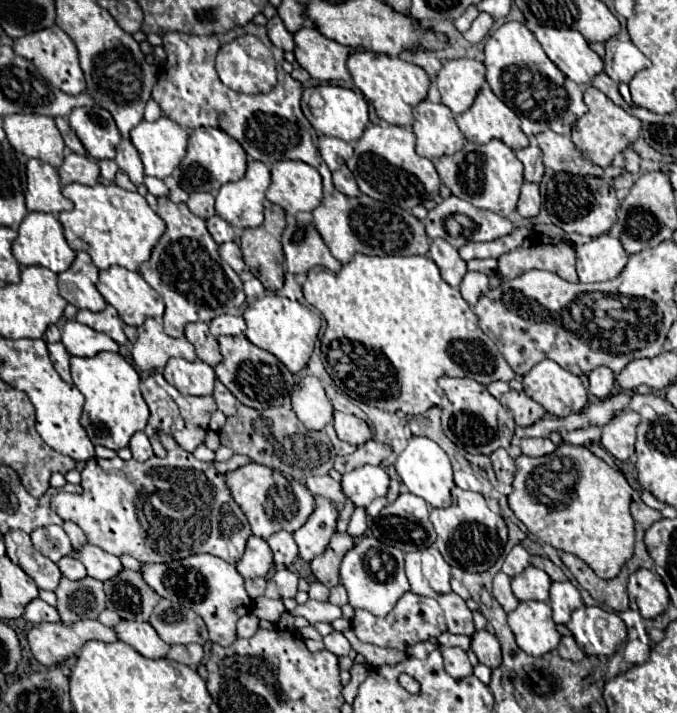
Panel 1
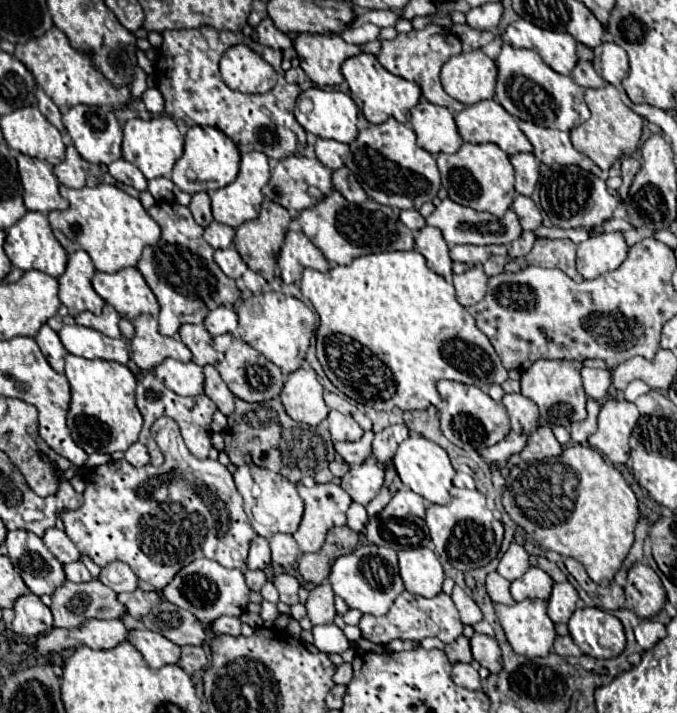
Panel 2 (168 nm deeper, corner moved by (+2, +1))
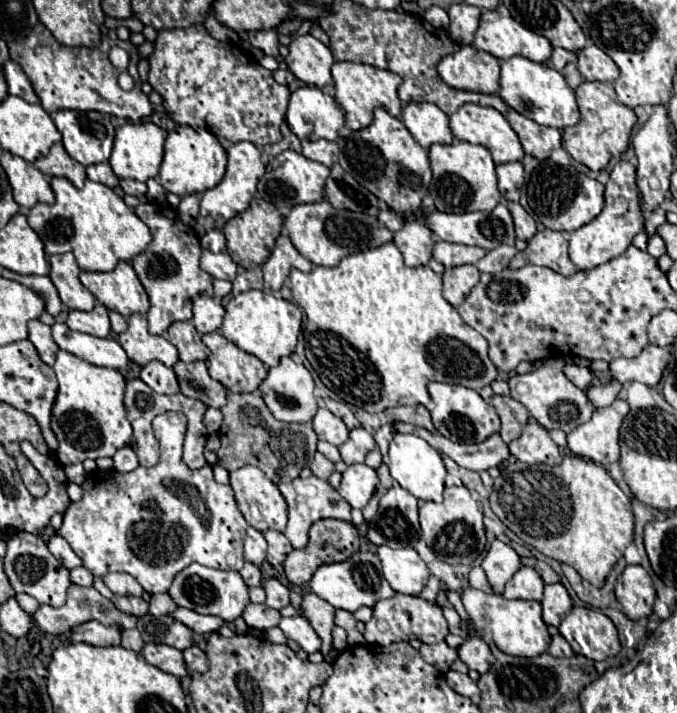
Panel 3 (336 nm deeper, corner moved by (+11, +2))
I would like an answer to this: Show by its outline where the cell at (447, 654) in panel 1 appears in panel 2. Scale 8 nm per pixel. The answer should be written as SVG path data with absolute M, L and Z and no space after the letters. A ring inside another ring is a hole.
M456 663L452 669L452 679L456 685L466 687L466 689L472 689L472 691L482 689L482 681L480 681L478 671L472 669L468 663Z

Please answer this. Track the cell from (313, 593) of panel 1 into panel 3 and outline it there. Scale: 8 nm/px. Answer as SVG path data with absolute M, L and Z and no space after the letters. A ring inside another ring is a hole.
M309 592L303 596L303 614L305 620L309 620L309 624L313 626L313 630L321 636L323 646L321 646L321 654L325 656L325 662L333 662L335 654L333 654L333 644L331 644L331 630L333 630L333 616L335 616L335 608L321 600L315 592Z

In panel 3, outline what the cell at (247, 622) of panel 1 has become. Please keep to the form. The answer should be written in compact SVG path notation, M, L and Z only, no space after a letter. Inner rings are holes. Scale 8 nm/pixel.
M177 608L171 616L179 622L183 622L185 626L189 626L197 634L211 634L223 626L223 620L219 616L203 616L193 610L187 610L187 608Z

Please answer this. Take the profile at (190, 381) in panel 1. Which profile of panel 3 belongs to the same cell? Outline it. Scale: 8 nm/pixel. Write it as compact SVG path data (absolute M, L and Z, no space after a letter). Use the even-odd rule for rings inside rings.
M157 360L143 366L141 380L145 384L149 384L157 394L177 394L177 392L181 392L179 384L177 384L177 374L173 372L173 368L165 366Z

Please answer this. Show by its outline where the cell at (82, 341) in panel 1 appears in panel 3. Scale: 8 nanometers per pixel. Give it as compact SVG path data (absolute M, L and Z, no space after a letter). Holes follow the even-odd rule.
M53 324L53 340L61 350L71 352L95 366L123 370L129 364L125 350L111 336L97 338L91 334L69 330L67 324Z

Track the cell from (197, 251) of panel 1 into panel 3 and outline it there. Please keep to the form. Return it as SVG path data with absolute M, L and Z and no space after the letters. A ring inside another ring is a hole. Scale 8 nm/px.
M147 202L147 204L139 204L135 208L135 214L149 226L153 240L145 252L137 254L131 260L131 266L149 294L149 302L151 302L151 308L147 312L149 332L163 334L173 322L191 320L193 316L191 304L195 296L199 294L213 296L213 284L211 284L213 278L199 268L201 246L195 230L189 228L187 224L181 224L173 208L169 208L167 204Z

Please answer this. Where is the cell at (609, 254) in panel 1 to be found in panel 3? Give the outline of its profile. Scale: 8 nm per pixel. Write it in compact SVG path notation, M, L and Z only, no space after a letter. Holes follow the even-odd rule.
M619 160L613 170L611 178L605 184L605 208L603 212L593 218L589 224L575 230L569 238L569 258L577 266L577 270L587 272L593 270L617 256L621 256L627 246L631 244L631 238L639 232L643 232L643 214L639 208L639 190L635 186L635 166L631 162Z

